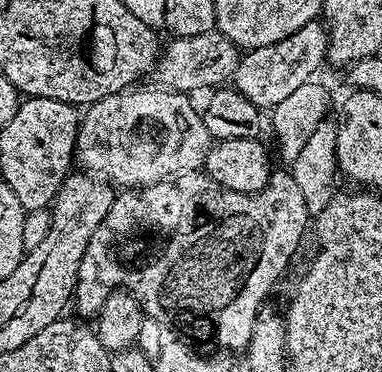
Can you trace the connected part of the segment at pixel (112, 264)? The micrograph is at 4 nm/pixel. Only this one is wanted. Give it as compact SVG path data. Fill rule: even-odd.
M201 170L182 172L158 184L122 191L114 195L107 218L91 234L83 262L79 262L77 289L72 299L75 308L77 304L76 315L96 317L107 298L122 288L136 296L146 317L166 329L182 332L186 341L210 340L226 348L221 349L226 353L248 349L257 315L263 311L261 303L296 254L308 224L310 227L309 207L289 170L270 171L267 186L258 192L227 190Z

